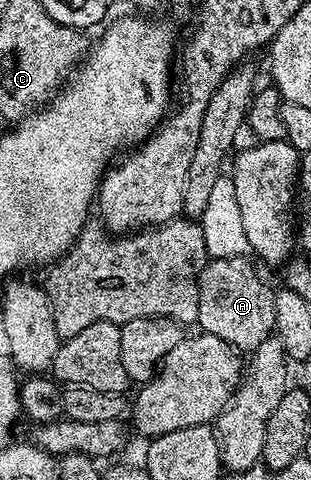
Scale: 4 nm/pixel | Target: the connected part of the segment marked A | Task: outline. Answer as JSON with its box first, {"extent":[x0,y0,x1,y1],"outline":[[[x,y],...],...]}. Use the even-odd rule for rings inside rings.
{"extent":[196,256,274,353],"outline":[[[246,256],[210,259],[199,277],[199,313],[196,326],[206,335],[226,339],[238,352],[252,353],[274,334],[274,292],[265,288],[261,275]]]}

